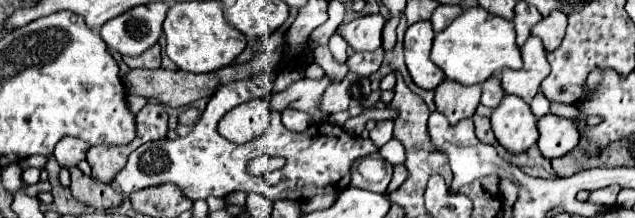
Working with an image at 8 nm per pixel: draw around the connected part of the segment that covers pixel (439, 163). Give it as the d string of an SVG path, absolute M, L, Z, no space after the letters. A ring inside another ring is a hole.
M397 74L397 86L395 86L395 98L393 102L389 104L391 108L397 108L399 110L399 118L395 120L395 138L405 146L405 154L407 154L407 160L405 160L405 166L407 162L423 162L421 170L413 168L411 170L411 178L429 178L431 174L441 174L447 182L453 180L453 172L449 168L449 160L443 152L439 152L433 144L431 144L431 138L429 138L429 132L427 132L427 120L429 120L429 108L427 104L423 102L421 96L413 94L407 84L403 82L403 78ZM425 166L427 166L427 174L425 174Z

